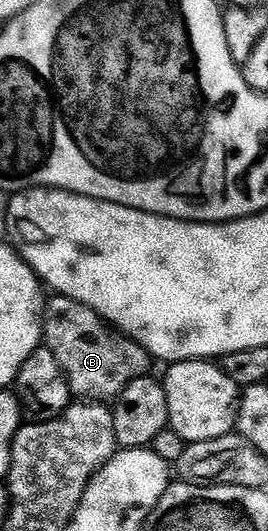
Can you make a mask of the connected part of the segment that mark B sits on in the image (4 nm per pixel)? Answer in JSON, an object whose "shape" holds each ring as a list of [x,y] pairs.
{"shape":[[[53,295],[43,305],[43,345],[69,380],[74,398],[98,403],[112,402],[135,379],[150,372],[151,358],[142,345],[104,321],[91,307],[69,297]]]}

